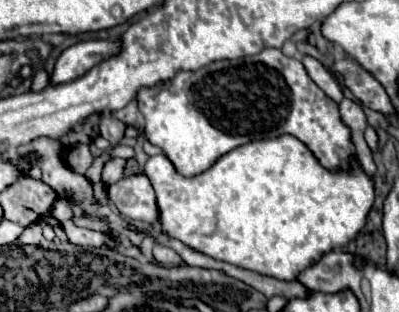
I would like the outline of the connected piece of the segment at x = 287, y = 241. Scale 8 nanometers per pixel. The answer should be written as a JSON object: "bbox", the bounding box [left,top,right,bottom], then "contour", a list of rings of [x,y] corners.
{"bbox":[143,135,375,281],"contour":[[[293,135],[245,143],[217,159],[211,169],[195,177],[183,177],[177,173],[167,155],[149,157],[143,171],[155,187],[161,225],[167,235],[195,247],[195,251],[211,255],[213,259],[283,281],[293,281],[325,253],[341,249],[355,239],[355,235],[365,227],[367,213],[371,211],[375,199],[375,183],[355,157],[349,159],[347,171],[339,169],[333,173],[321,167],[309,147]]]}

